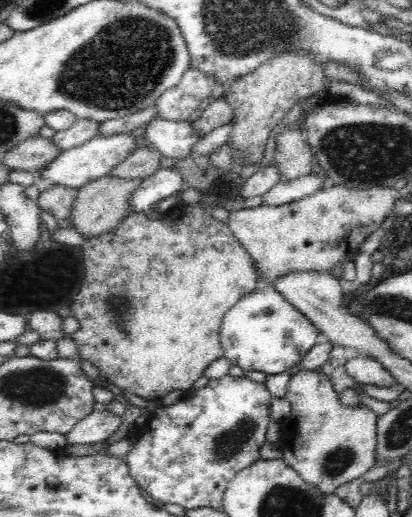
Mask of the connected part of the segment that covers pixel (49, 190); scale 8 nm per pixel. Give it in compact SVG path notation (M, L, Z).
M49 184L42 186L40 196L37 199L38 206L43 211L51 213L56 220L67 219L67 217L71 217L77 191L77 188L63 185Z

